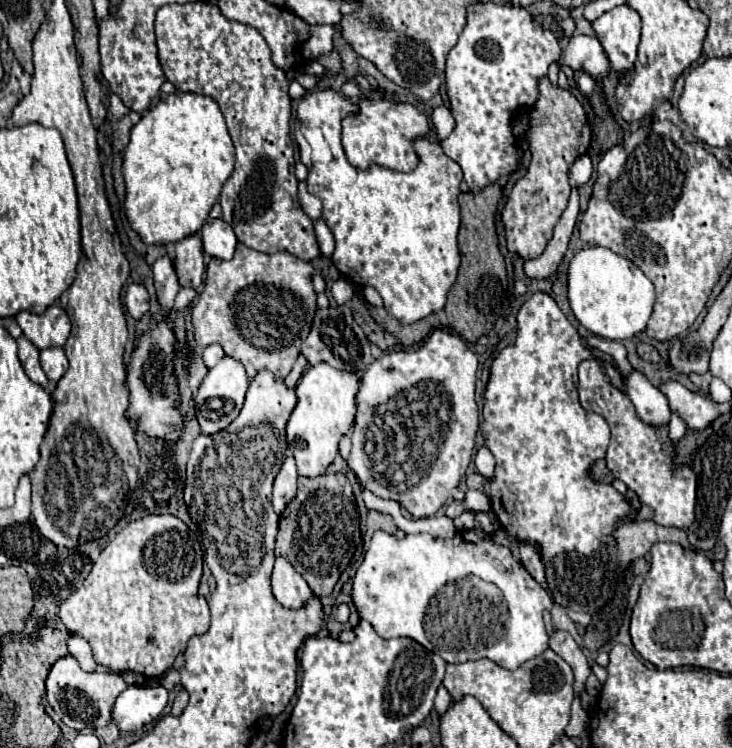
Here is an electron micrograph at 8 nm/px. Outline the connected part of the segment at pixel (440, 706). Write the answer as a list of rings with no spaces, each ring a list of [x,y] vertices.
[[[440,686],[440,688],[438,688],[438,694],[436,694],[436,700],[434,700],[434,710],[436,710],[436,714],[442,716],[446,710],[450,710],[450,706],[452,706],[450,694],[446,692],[444,686]]]

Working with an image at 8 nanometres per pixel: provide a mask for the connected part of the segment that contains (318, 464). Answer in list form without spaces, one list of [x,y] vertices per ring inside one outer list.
[[[326,362],[318,366],[310,366],[304,370],[298,386],[296,396],[298,404],[288,420],[286,438],[288,450],[296,458],[298,474],[306,478],[320,476],[336,458],[338,442],[344,434],[352,432],[354,416],[356,416],[356,394],[360,388],[360,380],[356,374],[346,374],[344,370],[334,370]]]

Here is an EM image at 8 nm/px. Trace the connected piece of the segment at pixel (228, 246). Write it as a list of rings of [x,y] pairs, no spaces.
[[[212,220],[210,224],[202,226],[200,234],[202,234],[206,254],[220,258],[220,260],[234,258],[238,240],[236,240],[236,234],[230,224],[226,224],[224,220]]]

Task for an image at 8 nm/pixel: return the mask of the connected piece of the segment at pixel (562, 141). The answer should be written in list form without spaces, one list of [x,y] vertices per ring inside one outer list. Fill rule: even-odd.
[[[548,78],[540,80],[540,98],[534,104],[530,116],[530,128],[526,132],[530,140],[532,162],[528,172],[514,184],[514,190],[502,210],[502,222],[506,228],[508,250],[524,260],[538,258],[552,238],[552,230],[566,210],[570,196],[570,166],[582,154],[586,154],[590,142],[590,126],[580,102],[558,86],[552,86]]]

